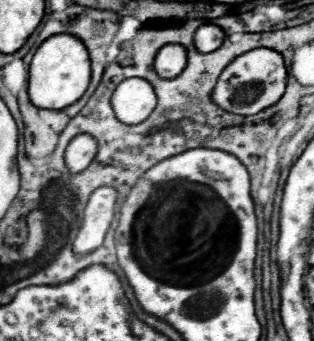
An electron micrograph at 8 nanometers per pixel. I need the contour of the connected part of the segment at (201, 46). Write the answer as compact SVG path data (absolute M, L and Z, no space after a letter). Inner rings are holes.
M208 22L208 24L202 24L202 26L196 30L194 42L196 42L196 48L206 54L206 52L214 52L216 48L220 48L222 42L224 42L224 38L226 38L224 30L222 30L220 26Z

